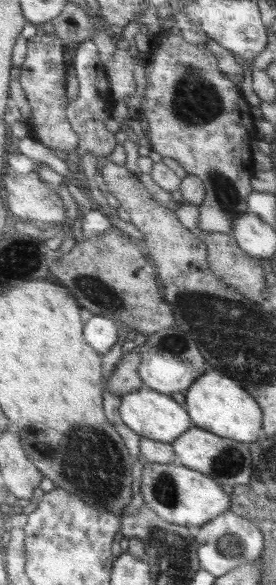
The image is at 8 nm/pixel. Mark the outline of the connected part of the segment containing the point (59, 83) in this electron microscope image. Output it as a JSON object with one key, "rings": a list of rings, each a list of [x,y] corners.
{"rings":[[[50,31],[41,33],[28,39],[26,58],[20,67],[19,82],[32,111],[32,138],[50,150],[76,151],[81,146],[80,136],[68,119],[68,104],[72,103],[68,99],[68,68],[73,65],[73,62],[68,63],[68,51],[69,47],[64,45],[63,39]]]}

